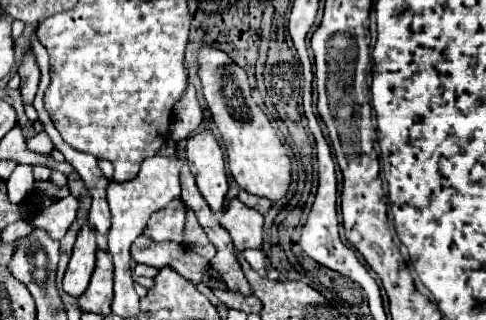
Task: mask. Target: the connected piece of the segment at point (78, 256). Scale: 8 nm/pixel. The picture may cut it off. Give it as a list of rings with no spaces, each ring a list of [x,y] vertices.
[[[85,225],[77,235],[73,255],[71,255],[71,261],[63,279],[63,289],[69,295],[79,297],[87,289],[93,267],[95,267],[95,253],[97,253],[95,229],[93,225]]]

